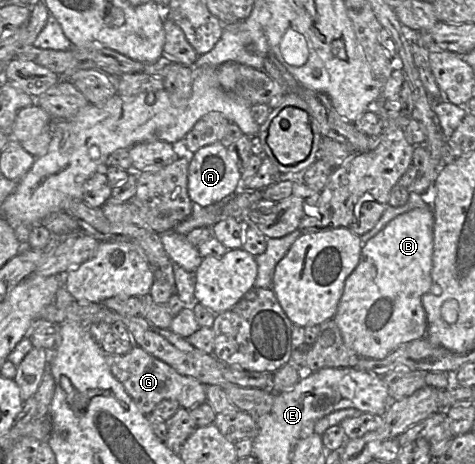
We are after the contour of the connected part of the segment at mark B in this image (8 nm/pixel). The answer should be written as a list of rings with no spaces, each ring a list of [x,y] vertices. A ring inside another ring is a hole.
[[[431,207],[415,208],[392,219],[361,248],[360,260],[347,277],[333,317],[345,345],[360,358],[384,359],[400,346],[426,338],[427,319],[422,296],[432,287],[434,213]]]

